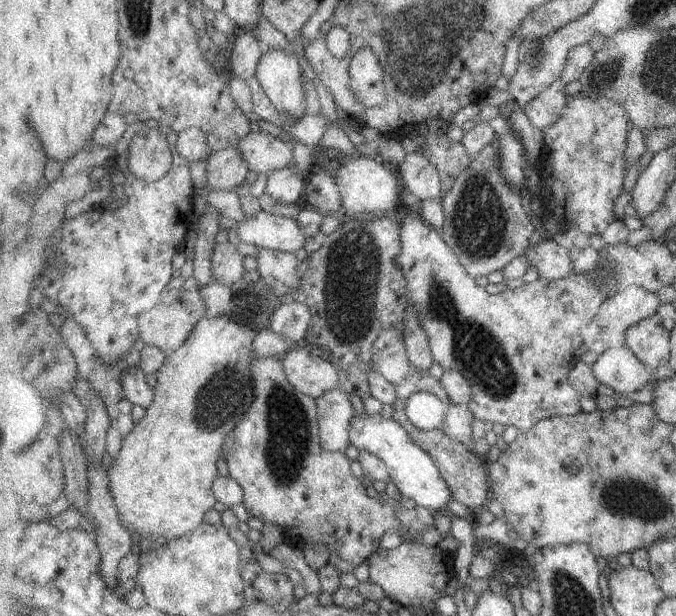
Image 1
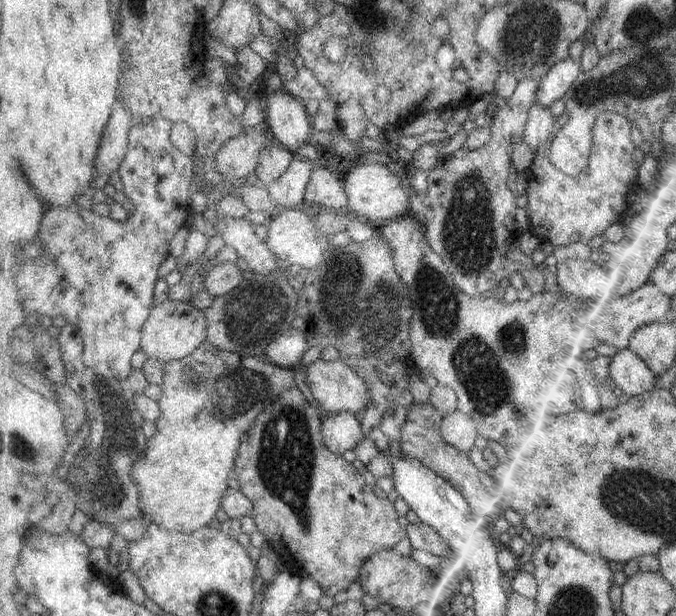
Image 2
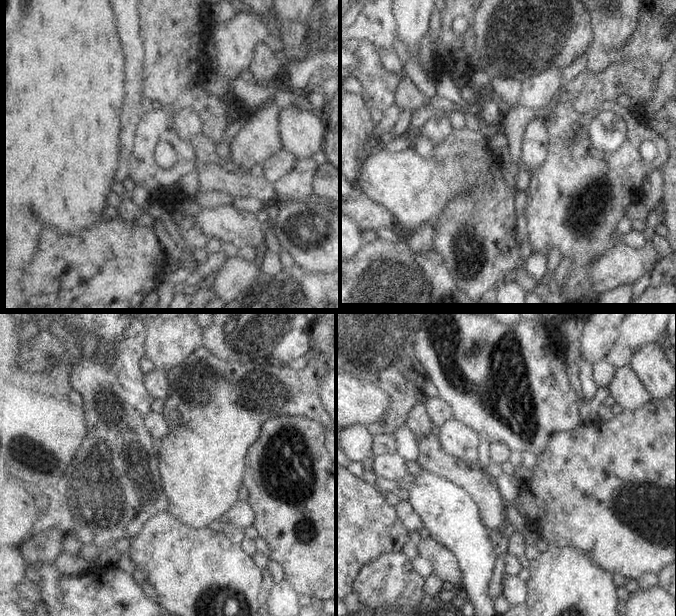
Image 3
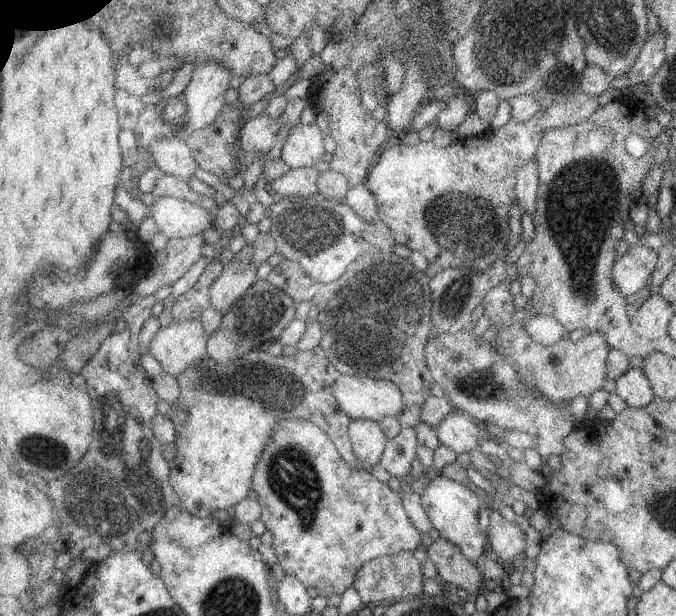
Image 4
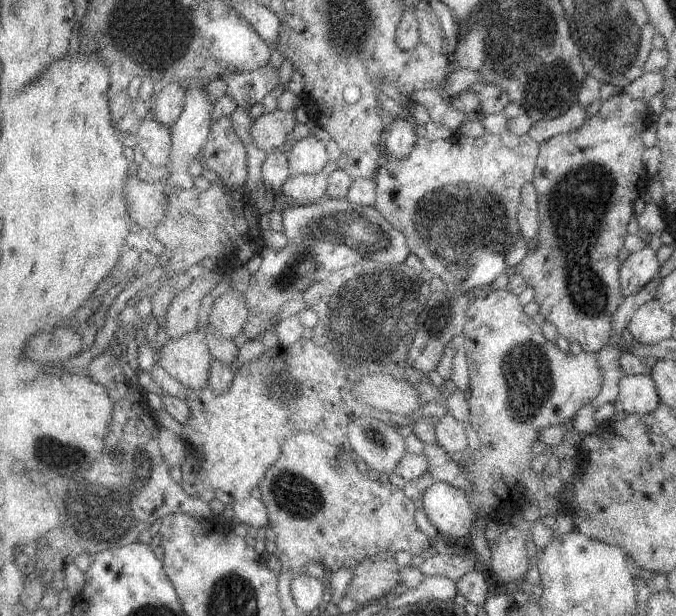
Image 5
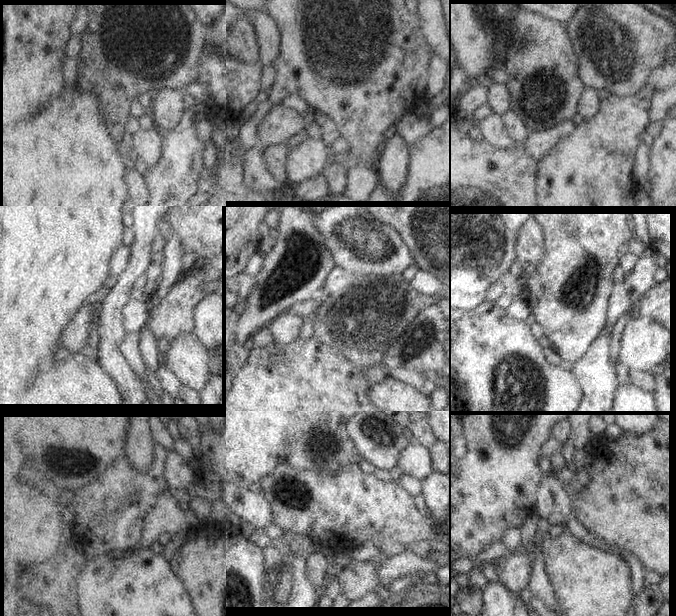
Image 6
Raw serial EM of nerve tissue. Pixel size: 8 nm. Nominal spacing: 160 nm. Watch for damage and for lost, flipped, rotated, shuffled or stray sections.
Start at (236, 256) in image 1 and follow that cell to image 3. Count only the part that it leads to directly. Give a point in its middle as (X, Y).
(234, 277)

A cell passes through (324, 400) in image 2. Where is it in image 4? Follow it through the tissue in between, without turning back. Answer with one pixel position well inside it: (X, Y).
(364, 399)

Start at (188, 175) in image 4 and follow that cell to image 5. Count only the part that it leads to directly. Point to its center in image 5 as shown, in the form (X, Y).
(155, 139)

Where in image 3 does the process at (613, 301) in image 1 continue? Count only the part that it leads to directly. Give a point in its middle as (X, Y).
(648, 322)

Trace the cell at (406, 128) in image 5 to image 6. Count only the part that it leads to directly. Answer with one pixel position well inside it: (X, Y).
(394, 162)

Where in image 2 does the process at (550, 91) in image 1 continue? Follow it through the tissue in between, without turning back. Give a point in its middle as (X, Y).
(541, 122)

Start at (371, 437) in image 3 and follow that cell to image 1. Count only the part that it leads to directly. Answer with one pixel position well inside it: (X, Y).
(336, 412)

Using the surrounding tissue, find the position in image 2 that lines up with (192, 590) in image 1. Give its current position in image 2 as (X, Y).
(190, 594)

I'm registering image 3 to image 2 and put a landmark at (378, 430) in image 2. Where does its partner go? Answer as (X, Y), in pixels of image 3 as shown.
(379, 431)

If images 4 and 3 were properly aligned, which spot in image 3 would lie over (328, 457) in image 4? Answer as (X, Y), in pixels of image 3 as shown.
(324, 462)

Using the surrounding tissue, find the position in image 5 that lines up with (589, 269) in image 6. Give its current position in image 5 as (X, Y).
(595, 261)

